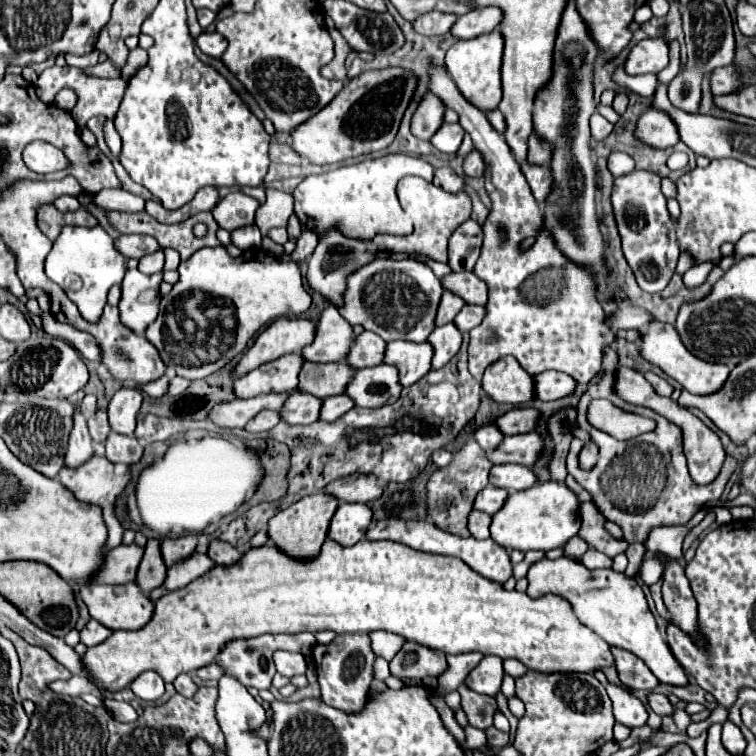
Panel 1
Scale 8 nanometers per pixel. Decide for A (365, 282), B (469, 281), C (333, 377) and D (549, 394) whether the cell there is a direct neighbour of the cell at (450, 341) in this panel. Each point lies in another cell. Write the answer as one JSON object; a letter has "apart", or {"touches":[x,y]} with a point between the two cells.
{"A":{"touches":[437,326]},"B":"apart","C":"apart","D":"apart"}

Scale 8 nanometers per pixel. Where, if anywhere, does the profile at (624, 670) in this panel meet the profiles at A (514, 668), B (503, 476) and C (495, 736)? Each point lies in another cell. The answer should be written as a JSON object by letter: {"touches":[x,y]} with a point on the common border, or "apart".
{"A":"apart","B":"apart","C":"apart"}

